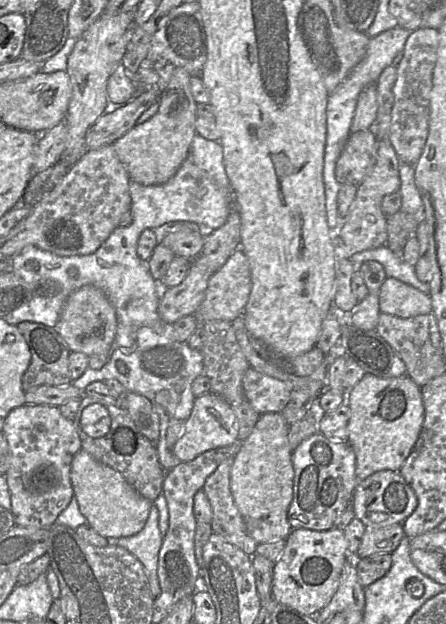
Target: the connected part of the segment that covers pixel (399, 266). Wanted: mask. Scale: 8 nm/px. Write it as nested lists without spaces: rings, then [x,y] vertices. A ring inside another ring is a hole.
[[[386,244],[375,249],[349,255],[349,257],[352,264],[356,265],[361,265],[369,260],[377,261],[383,266],[387,277],[398,279],[429,295],[429,284],[417,278],[414,266],[398,257]]]

